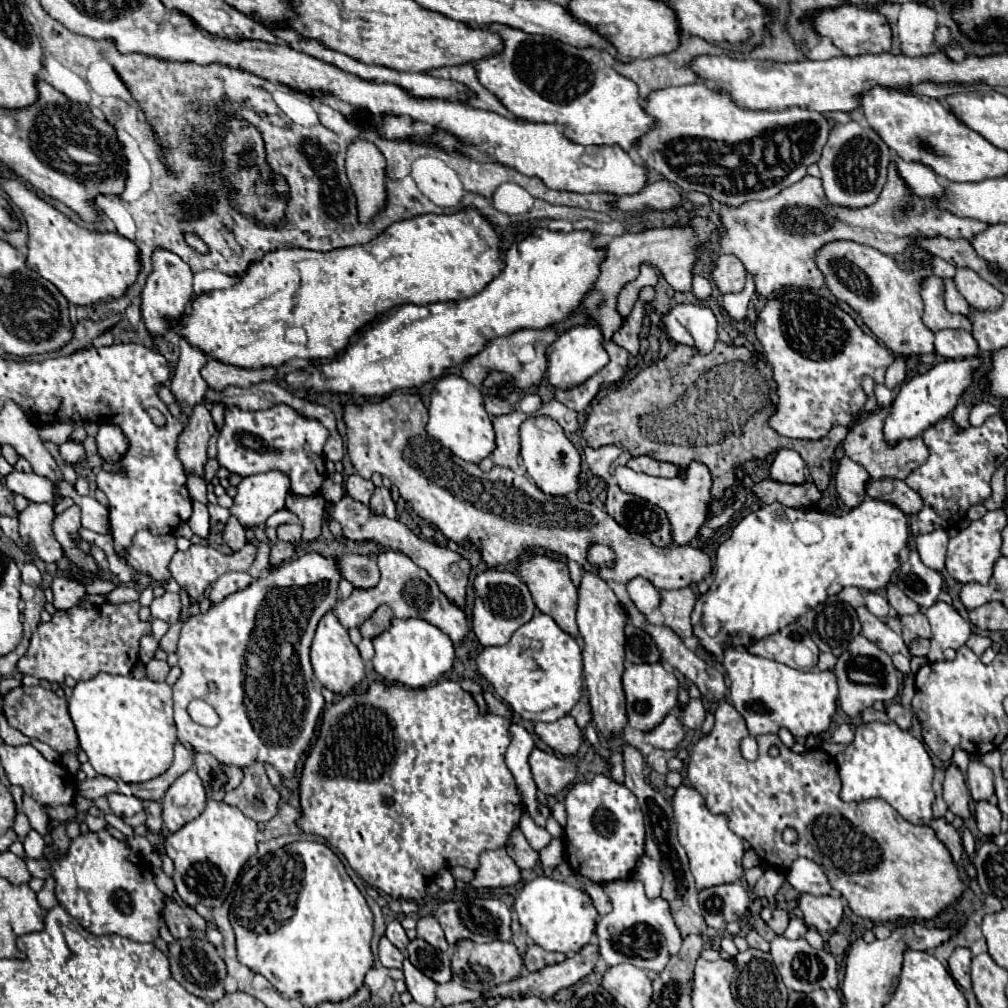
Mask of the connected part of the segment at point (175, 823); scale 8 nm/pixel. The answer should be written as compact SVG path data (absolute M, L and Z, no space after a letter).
M189 769L167 789L163 797L163 821L167 829L173 833L193 821L205 809L205 801L207 795L203 783L195 769Z

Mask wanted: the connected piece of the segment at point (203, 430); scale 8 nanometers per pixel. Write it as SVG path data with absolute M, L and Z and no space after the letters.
M201 403L193 407L187 429L179 437L179 459L187 473L203 475L203 465L207 461L207 441L215 433L215 423L209 409Z

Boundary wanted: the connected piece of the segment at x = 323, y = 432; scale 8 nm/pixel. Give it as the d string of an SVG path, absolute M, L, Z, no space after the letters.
M273 405L261 411L225 409L225 423L217 441L217 461L235 475L247 477L269 469L279 469L291 479L291 493L311 495L321 489L325 481L323 445L329 431L313 419L301 417L287 405Z

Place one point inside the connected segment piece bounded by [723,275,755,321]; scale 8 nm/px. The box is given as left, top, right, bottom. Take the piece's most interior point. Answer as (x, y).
(736, 305)

